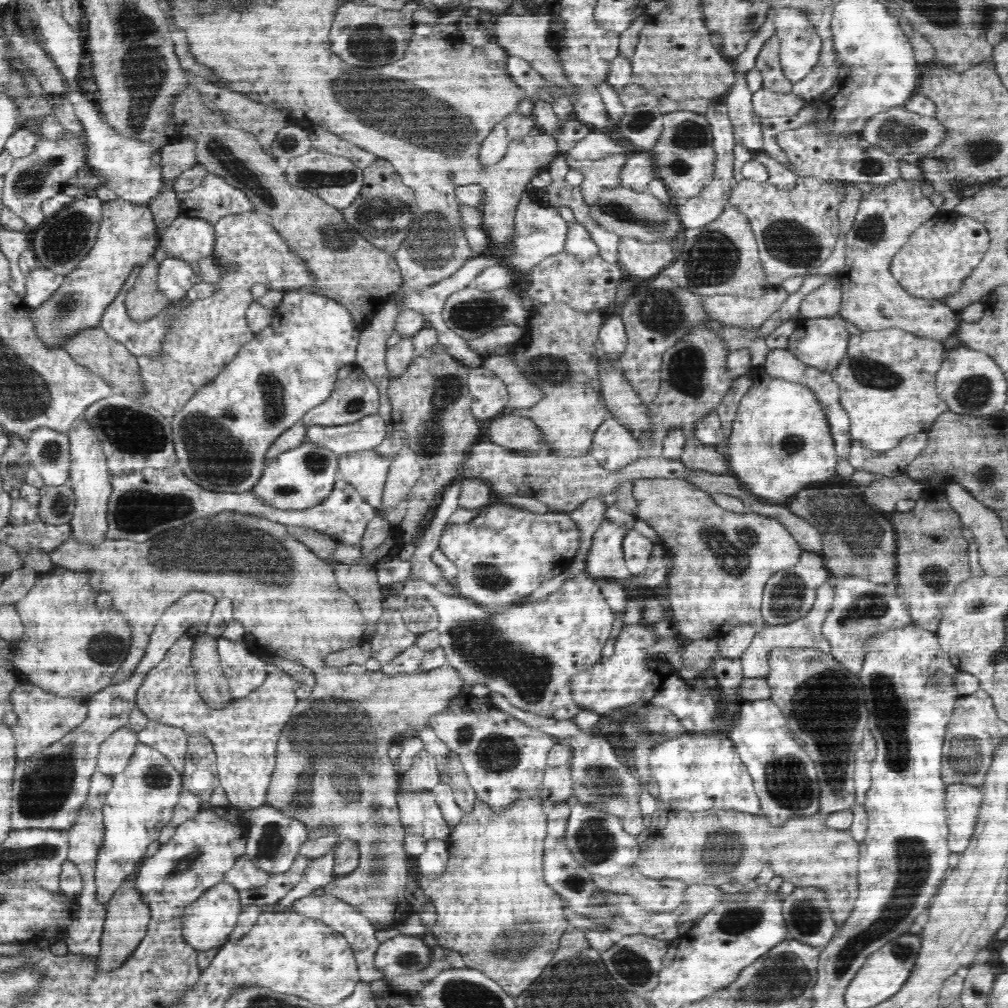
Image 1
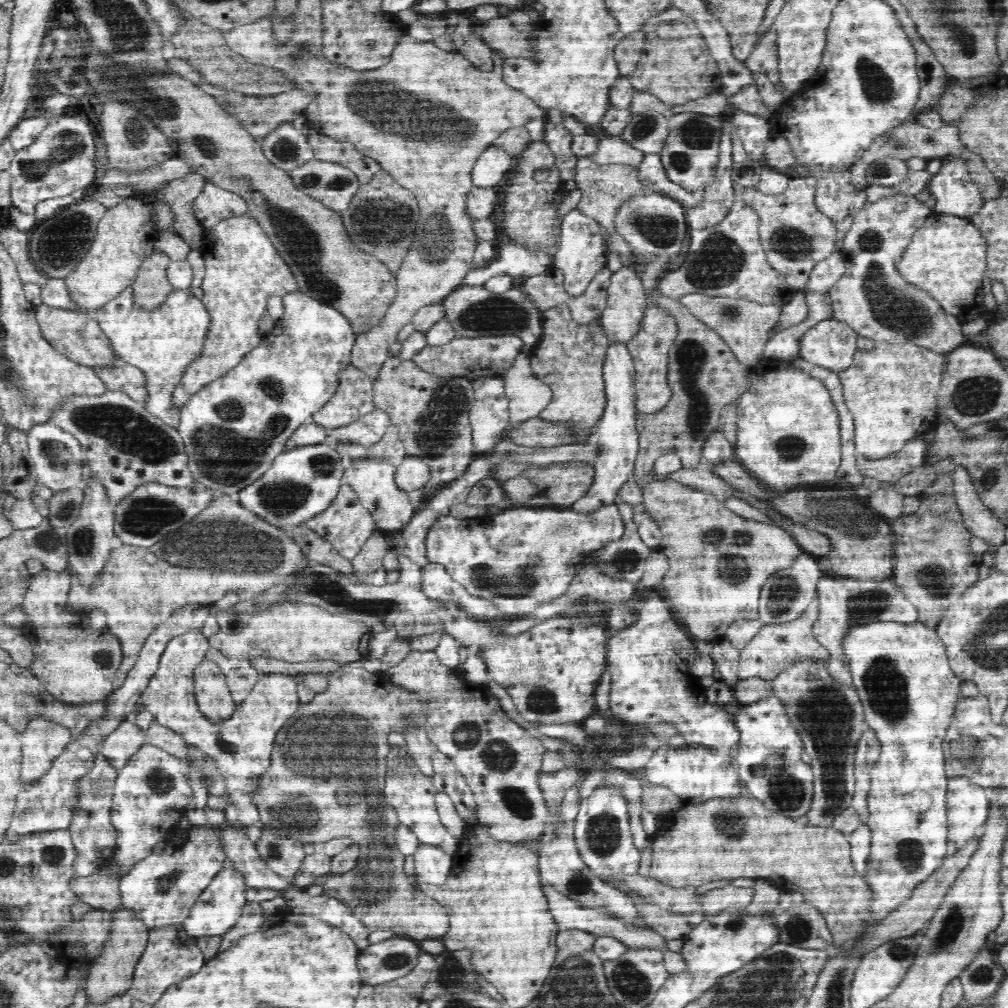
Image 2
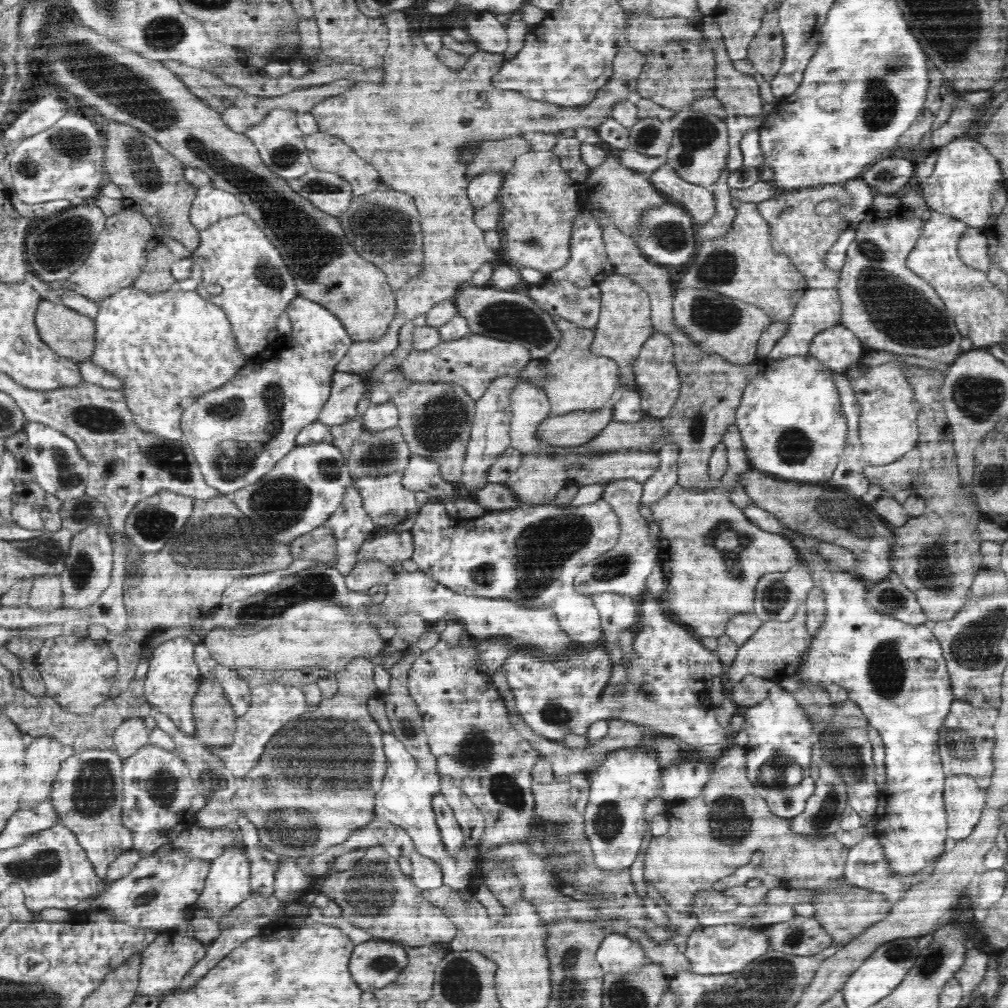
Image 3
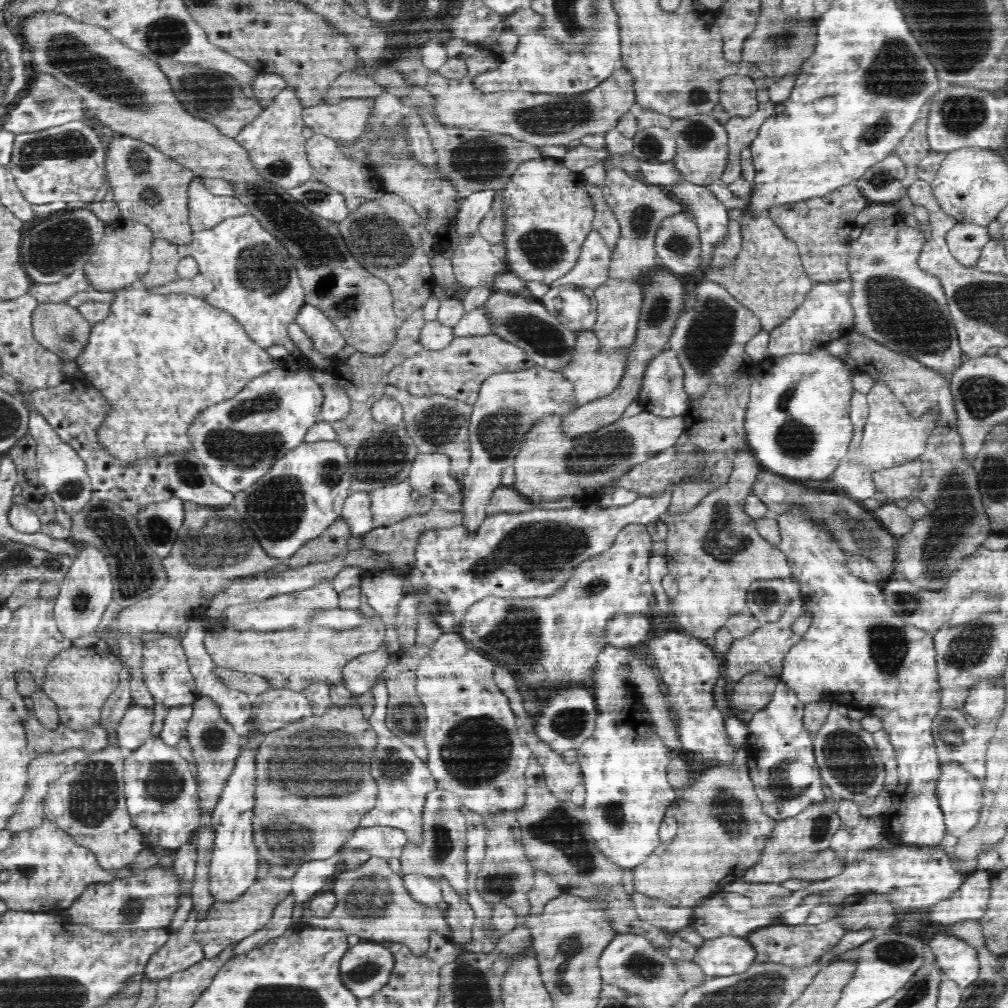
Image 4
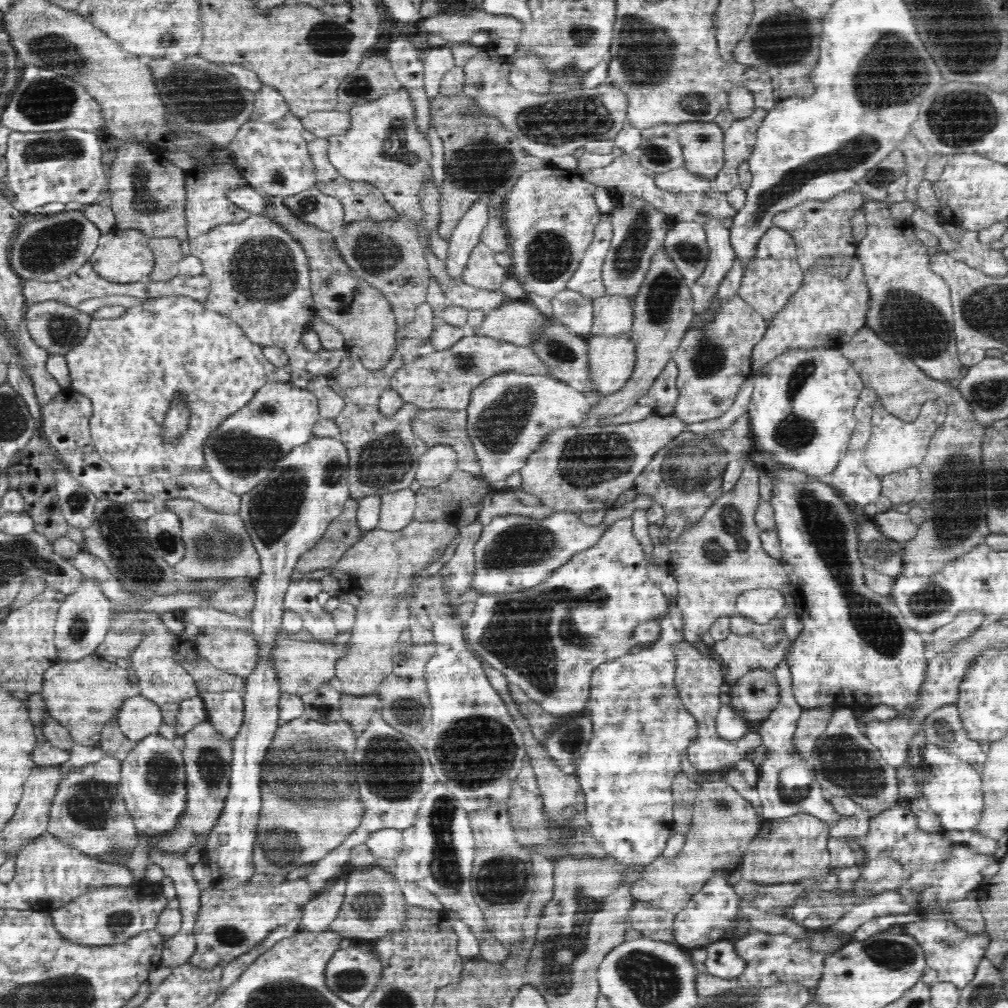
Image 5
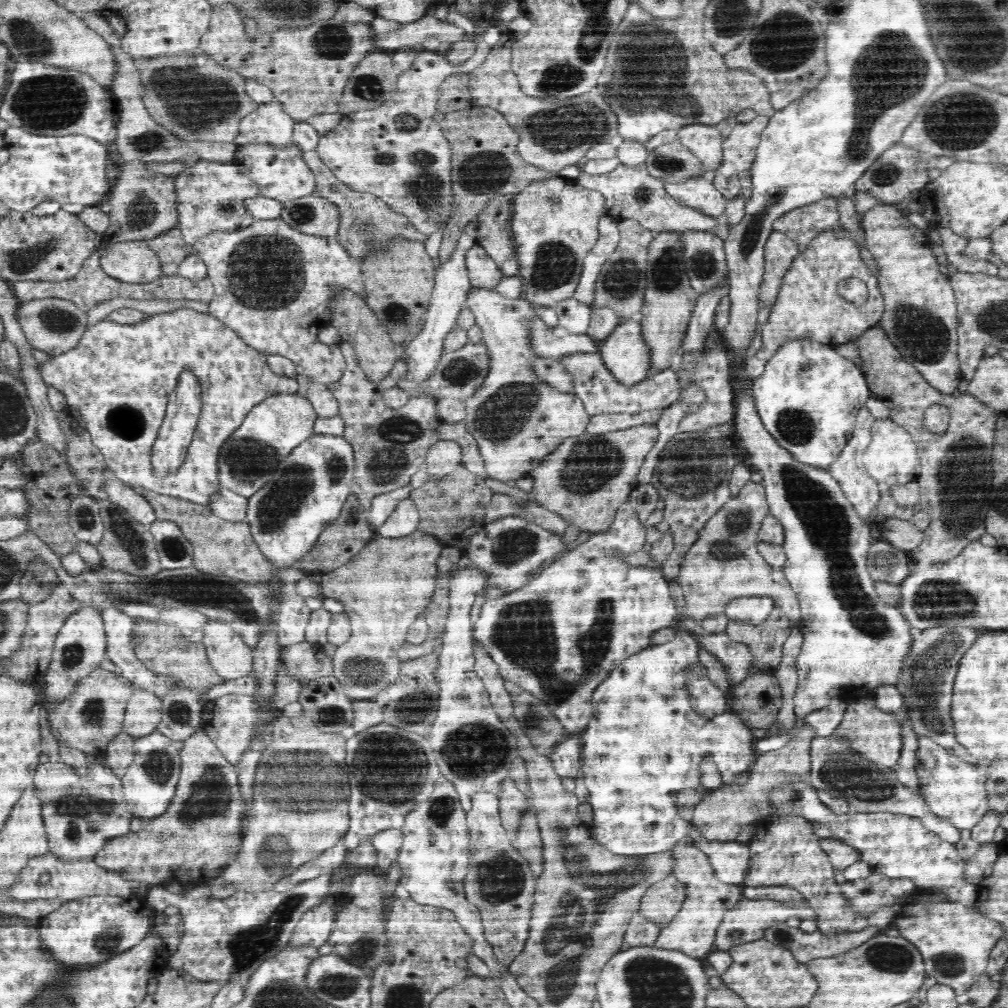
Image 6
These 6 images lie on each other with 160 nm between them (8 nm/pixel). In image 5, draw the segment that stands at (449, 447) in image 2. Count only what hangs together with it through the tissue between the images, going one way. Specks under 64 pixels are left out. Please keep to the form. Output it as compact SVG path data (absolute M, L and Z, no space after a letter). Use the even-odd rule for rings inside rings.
M418 407L418 414L412 420L413 432L426 443L426 450L436 445L452 447L457 454L460 471L479 476L480 463L467 431L465 410L424 410Z

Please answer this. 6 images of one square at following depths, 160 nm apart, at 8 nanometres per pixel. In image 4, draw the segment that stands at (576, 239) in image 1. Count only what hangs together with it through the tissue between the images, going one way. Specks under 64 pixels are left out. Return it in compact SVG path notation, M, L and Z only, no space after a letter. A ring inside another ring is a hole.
M592 231L583 244L583 257L578 259L574 268L555 280L558 286L586 287L595 290L609 279L611 253L599 232Z

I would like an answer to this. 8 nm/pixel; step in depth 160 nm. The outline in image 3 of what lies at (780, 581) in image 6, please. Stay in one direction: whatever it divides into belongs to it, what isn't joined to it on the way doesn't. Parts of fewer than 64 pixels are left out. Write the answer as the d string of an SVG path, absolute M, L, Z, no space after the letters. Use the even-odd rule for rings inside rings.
M735 424L729 427L723 443L727 448L728 468L717 483L712 484L706 491L688 490L676 484L664 498L650 506L653 520L661 530L658 544L659 562L664 568L664 576L672 584L668 588L670 606L674 612L678 612L678 623L687 626L697 638L718 638L724 635L727 622L734 614L752 612L754 590L762 576L767 573L788 572L800 560L797 550L788 538L784 538L780 533L764 532L758 525L750 522L744 511L730 500L730 492L739 485L740 476L752 468L741 433Z

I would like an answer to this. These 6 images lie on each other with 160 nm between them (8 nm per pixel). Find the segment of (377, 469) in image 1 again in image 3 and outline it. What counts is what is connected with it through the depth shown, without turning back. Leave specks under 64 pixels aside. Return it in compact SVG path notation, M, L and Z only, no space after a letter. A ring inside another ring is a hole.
M403 473L388 476L354 478L353 486L360 491L363 507L379 527L400 524L410 514L419 512L414 492L402 484Z

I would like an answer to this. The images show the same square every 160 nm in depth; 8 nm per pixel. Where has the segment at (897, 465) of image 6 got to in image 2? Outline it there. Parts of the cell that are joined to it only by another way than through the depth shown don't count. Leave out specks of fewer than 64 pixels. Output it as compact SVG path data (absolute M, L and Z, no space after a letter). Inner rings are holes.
M874 342L874 345L873 351L857 349L852 366L838 373L843 385L843 397L854 417L856 450L866 458L880 459L900 452L909 440L922 438L926 432L938 426L937 392L941 385L942 370L947 364L947 356L910 342L906 344Z

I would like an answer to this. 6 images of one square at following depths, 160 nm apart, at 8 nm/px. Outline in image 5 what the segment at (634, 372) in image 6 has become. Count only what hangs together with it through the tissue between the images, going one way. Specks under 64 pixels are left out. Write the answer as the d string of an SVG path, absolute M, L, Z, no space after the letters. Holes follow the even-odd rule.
M630 334L587 336L586 341L596 393L606 396L624 388L637 364Z

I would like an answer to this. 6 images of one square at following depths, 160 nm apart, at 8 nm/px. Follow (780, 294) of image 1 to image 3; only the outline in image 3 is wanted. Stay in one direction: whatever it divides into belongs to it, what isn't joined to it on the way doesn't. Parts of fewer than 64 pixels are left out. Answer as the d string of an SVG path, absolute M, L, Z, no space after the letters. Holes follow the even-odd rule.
M680 287L674 296L673 310L674 325L682 329L706 355L714 352L728 363L740 366L758 363L758 341L772 324L762 309L706 288Z

